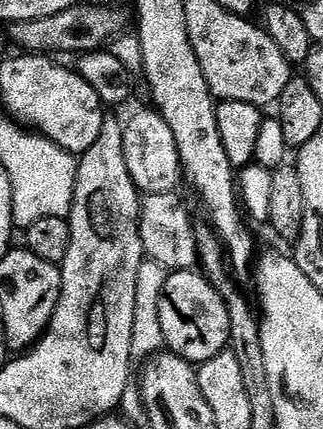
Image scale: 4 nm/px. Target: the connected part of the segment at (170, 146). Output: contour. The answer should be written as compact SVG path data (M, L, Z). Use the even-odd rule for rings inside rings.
M153 107L142 109L130 118L125 118L122 131L124 139L124 163L128 163L128 175L132 175L132 183L142 195L160 195L173 193L183 184L182 164L176 147L176 135L172 135L172 127L164 123L158 110Z

